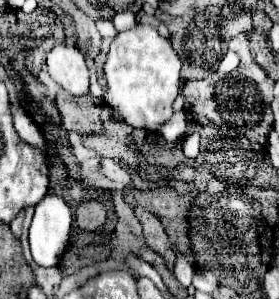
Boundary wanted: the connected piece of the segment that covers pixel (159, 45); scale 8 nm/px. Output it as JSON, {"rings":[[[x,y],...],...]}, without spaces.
{"rings":[[[136,24],[130,30],[118,32],[108,50],[104,76],[108,80],[106,104],[120,112],[126,124],[132,128],[158,130],[170,120],[172,104],[180,92],[180,58],[154,26]]]}

